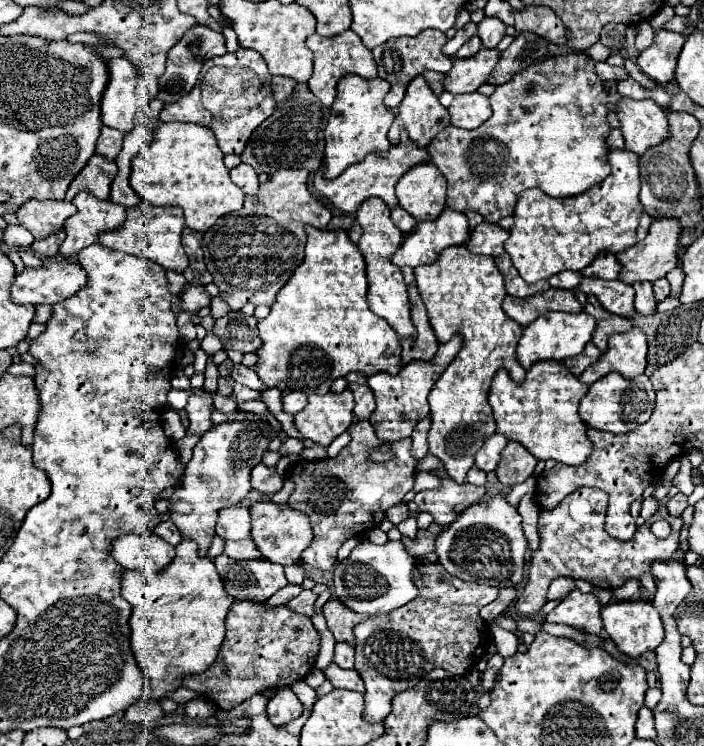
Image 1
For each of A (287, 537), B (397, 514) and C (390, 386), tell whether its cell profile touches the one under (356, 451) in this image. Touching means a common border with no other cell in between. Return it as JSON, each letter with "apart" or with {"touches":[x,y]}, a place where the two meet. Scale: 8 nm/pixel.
{"A":{"touches":[310,525]},"B":{"touches":[391,506]},"C":{"touches":[374,430]}}

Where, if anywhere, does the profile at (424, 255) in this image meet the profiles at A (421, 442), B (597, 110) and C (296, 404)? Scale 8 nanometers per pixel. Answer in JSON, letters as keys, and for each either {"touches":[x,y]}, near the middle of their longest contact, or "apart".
{"A":"apart","B":{"touches":[456,210]},"C":"apart"}

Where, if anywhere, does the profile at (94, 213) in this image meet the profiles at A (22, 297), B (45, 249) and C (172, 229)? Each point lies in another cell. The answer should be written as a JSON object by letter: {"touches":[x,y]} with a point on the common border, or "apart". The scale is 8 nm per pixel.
{"A":{"touches":[66,257]},"B":{"touches":[63,241]},"C":{"touches":[114,228]}}

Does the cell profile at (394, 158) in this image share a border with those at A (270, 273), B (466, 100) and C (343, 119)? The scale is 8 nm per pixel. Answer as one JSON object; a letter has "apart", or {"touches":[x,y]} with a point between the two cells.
{"A":{"touches":[319,197]},"B":"apart","C":{"touches":[352,164]}}

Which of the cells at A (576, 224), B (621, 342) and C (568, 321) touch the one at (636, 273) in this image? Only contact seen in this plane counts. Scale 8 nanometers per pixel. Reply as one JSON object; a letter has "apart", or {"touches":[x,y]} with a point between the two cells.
{"A":{"touches":[639,241]},"B":"apart","C":"apart"}

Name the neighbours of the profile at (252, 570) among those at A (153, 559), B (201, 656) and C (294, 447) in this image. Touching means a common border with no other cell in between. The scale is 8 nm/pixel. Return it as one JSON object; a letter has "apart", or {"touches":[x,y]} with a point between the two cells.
{"A":"apart","B":{"touches":[222,581]},"C":"apart"}

